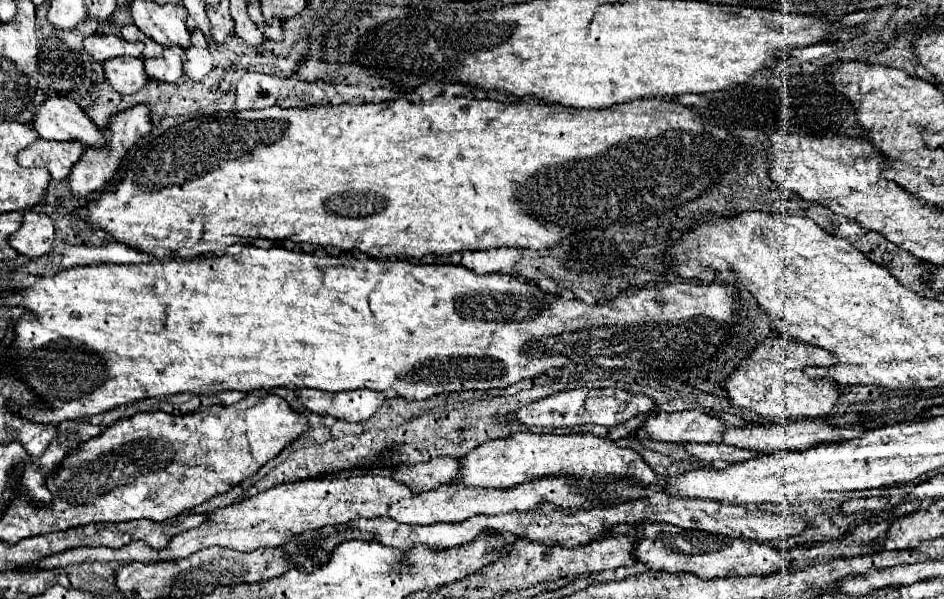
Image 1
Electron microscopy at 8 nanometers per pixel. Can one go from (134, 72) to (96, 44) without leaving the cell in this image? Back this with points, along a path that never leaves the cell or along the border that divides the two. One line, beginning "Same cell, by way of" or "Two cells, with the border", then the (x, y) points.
Two cells, with the border (102, 64), (104, 62), (109, 61), (109, 59), (127, 57), (142, 58)

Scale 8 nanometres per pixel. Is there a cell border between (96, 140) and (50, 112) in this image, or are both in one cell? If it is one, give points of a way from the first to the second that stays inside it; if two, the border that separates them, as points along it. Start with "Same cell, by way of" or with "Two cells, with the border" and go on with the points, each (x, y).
Same cell, by way of (68, 124)

